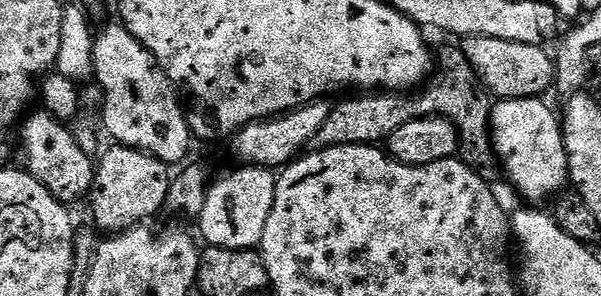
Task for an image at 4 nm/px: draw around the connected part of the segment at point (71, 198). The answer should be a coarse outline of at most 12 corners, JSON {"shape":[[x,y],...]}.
{"shape":[[44,109],[20,127],[25,170],[58,200],[85,200],[92,155]]}

